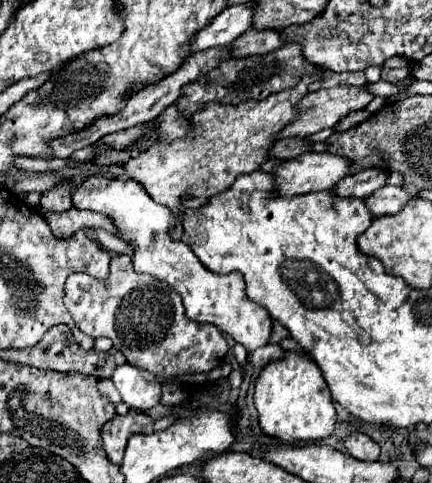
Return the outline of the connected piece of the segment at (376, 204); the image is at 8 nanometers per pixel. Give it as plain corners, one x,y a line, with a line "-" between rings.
386,185
382,189
378,189
374,195
370,195
366,199
368,209
372,211
374,217
380,215
396,215
412,197
406,193
404,187
394,187
394,185

